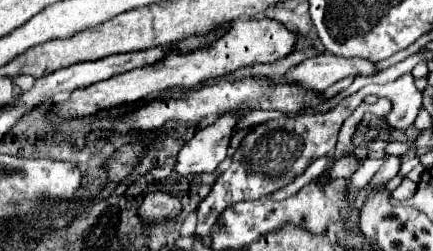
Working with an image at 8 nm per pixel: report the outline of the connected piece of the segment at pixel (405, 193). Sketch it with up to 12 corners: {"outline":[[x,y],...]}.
{"outline":[[409,178],[392,192],[391,196],[405,200],[413,196],[417,184]]}

